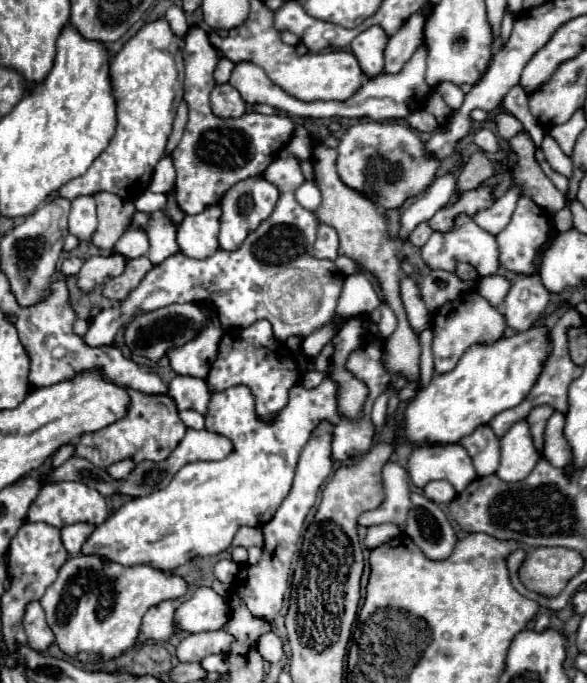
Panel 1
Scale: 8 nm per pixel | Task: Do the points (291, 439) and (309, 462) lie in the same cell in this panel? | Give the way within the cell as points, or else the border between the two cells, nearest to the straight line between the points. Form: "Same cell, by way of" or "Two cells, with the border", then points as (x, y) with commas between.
Two cells, with the border (288, 496), (294, 482), (295, 472), (303, 448), (311, 439), (314, 431), (318, 429), (319, 424), (328, 422), (330, 425)

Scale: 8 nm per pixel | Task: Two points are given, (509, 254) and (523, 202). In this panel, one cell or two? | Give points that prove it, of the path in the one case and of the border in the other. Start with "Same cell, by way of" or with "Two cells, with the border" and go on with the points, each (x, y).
Same cell, by way of (523, 223)

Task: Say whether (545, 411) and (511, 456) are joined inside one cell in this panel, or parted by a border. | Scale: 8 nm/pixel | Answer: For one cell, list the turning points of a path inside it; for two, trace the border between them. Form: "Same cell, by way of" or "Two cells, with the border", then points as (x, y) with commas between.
Two cells, with the border (526, 420), (528, 422), (533, 437), (534, 445), (541, 454)

